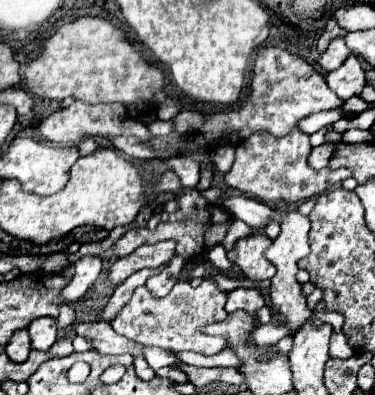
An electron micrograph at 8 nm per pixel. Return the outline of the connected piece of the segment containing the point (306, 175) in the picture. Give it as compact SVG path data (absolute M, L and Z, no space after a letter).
M299 127L291 129L285 137L275 137L271 135L269 131L259 131L259 133L253 133L249 135L247 139L243 139L237 149L235 149L235 163L231 167L229 173L225 173L225 183L233 189L239 189L247 195L253 195L257 197L259 201L263 203L279 203L279 201L285 201L285 203L297 203L297 201L305 201L309 197L317 197L321 195L323 191L327 191L329 187L335 187L339 185L343 179L351 177L351 169L347 167L339 167L339 169L321 169L321 171L315 171L309 163L307 163L307 157L311 153L311 143L309 143L309 135L303 133Z

